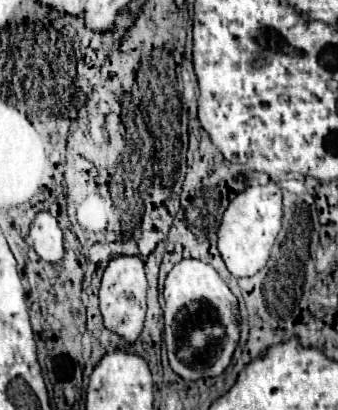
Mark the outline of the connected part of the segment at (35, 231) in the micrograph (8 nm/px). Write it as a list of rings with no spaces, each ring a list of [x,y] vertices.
[[[39,212],[31,226],[31,242],[41,260],[59,264],[63,260],[63,234],[57,220],[49,212]]]

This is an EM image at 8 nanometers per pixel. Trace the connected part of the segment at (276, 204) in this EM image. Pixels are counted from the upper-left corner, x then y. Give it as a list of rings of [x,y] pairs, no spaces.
[[[273,182],[267,186],[251,186],[231,200],[231,204],[223,214],[217,236],[219,236],[219,252],[235,278],[255,276],[267,264],[271,246],[281,230],[281,218],[283,218],[281,190]]]

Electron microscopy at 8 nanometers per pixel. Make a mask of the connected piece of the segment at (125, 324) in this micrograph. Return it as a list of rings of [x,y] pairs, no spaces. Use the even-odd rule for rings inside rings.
[[[119,256],[111,260],[103,274],[101,290],[99,290],[99,310],[103,316],[103,324],[107,330],[119,334],[127,342],[135,342],[143,332],[143,320],[145,320],[145,292],[147,292],[147,280],[143,262],[139,256]]]

